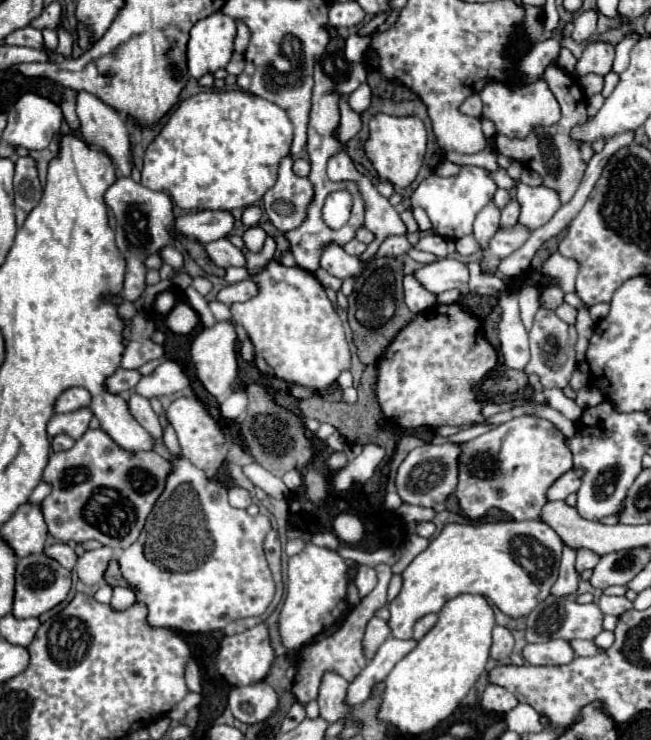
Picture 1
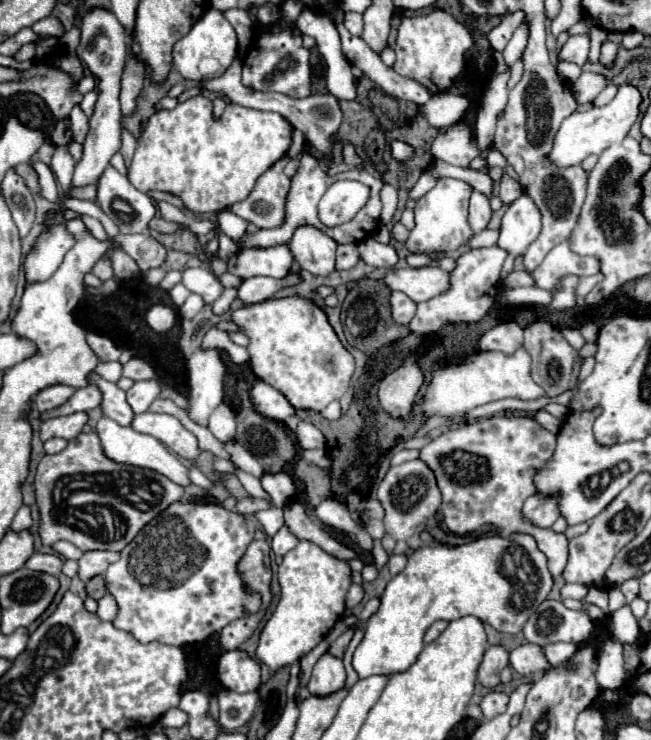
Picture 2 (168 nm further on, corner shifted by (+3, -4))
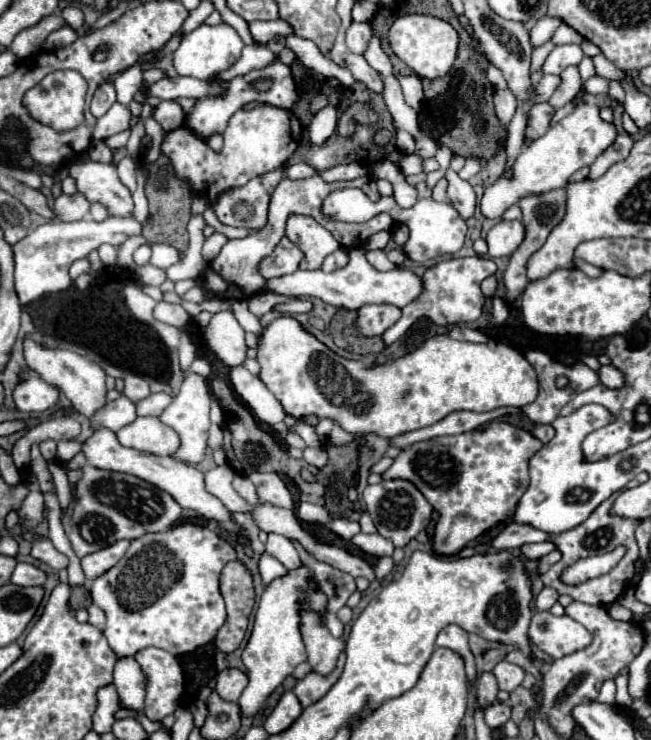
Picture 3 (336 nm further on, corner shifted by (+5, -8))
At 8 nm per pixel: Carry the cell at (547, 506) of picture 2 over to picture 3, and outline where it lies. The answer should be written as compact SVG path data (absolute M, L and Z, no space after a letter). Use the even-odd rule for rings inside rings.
M508 522L504 526L504 530L492 540L492 548L494 550L514 550L520 548L524 544L534 544L534 542L546 542L550 538L550 534L536 530L532 526L524 526L524 524L512 524Z

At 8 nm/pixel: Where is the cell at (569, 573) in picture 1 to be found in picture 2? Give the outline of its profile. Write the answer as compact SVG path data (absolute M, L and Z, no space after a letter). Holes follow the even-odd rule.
M492 416L492 418L476 420L472 424L462 426L460 430L446 432L438 436L434 442L426 444L420 450L420 458L436 474L436 480L442 492L442 516L444 516L446 528L458 536L470 534L484 524L494 524L496 528L500 528L500 536L508 536L514 532L528 532L536 538L538 548L548 556L548 568L552 576L554 578L562 576L564 564L568 562L566 534L558 534L552 528L536 528L536 524L528 524L528 520L520 516L520 508L524 506L524 500L536 492L534 476L552 458L554 448L556 448L556 434L542 428L534 418L506 418L506 416Z

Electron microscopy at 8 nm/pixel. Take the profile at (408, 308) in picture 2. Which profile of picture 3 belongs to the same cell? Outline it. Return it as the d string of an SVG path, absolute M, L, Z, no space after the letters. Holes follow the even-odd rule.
M370 304L358 310L356 328L362 336L382 336L400 318L400 308L390 304Z

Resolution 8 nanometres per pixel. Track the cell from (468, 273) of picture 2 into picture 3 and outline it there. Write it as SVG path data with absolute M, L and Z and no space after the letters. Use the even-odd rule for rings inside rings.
M450 258L436 262L432 268L428 268L422 274L422 294L418 300L406 304L402 308L400 320L390 326L384 334L382 340L386 346L396 342L420 316L428 316L434 324L448 326L448 324L458 324L458 322L474 322L482 314L484 306L484 294L480 290L480 282L496 272L496 264L486 258Z

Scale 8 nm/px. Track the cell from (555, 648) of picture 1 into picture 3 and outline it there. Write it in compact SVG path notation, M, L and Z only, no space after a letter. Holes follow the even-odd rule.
M506 660L498 662L492 670L492 674L496 676L496 682L498 682L498 688L500 690L506 690L506 692L512 692L516 690L520 684L522 684L522 678L524 678L524 670L516 664L510 664Z

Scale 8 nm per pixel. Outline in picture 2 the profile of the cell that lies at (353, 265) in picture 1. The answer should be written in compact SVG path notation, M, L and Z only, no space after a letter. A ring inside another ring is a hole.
M300 226L290 240L296 262L314 276L330 276L336 270L336 246L332 238L312 226Z

